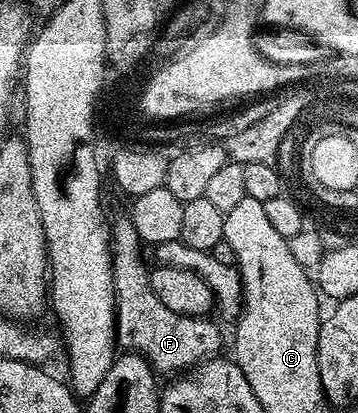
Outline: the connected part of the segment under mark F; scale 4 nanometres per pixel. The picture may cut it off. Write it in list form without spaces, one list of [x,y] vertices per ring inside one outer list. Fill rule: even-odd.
[[[124,215],[116,222],[111,222],[110,249],[112,282],[116,292],[117,346],[121,350],[144,357],[160,375],[180,375],[215,358],[220,349],[221,326],[208,317],[178,315],[170,311],[170,307],[164,306],[158,295],[154,295],[154,287],[150,287],[148,282],[150,265],[144,262],[144,257],[140,254],[142,242],[138,231],[134,231],[131,216]]]

